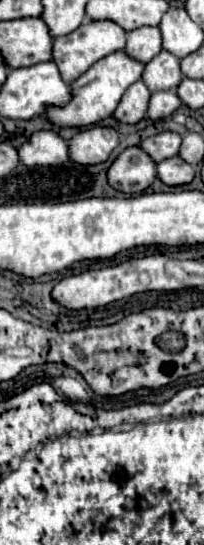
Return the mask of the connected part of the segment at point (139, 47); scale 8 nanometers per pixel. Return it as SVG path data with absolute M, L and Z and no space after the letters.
M139 27L127 33L125 53L135 61L147 63L161 51L161 33L157 27Z

